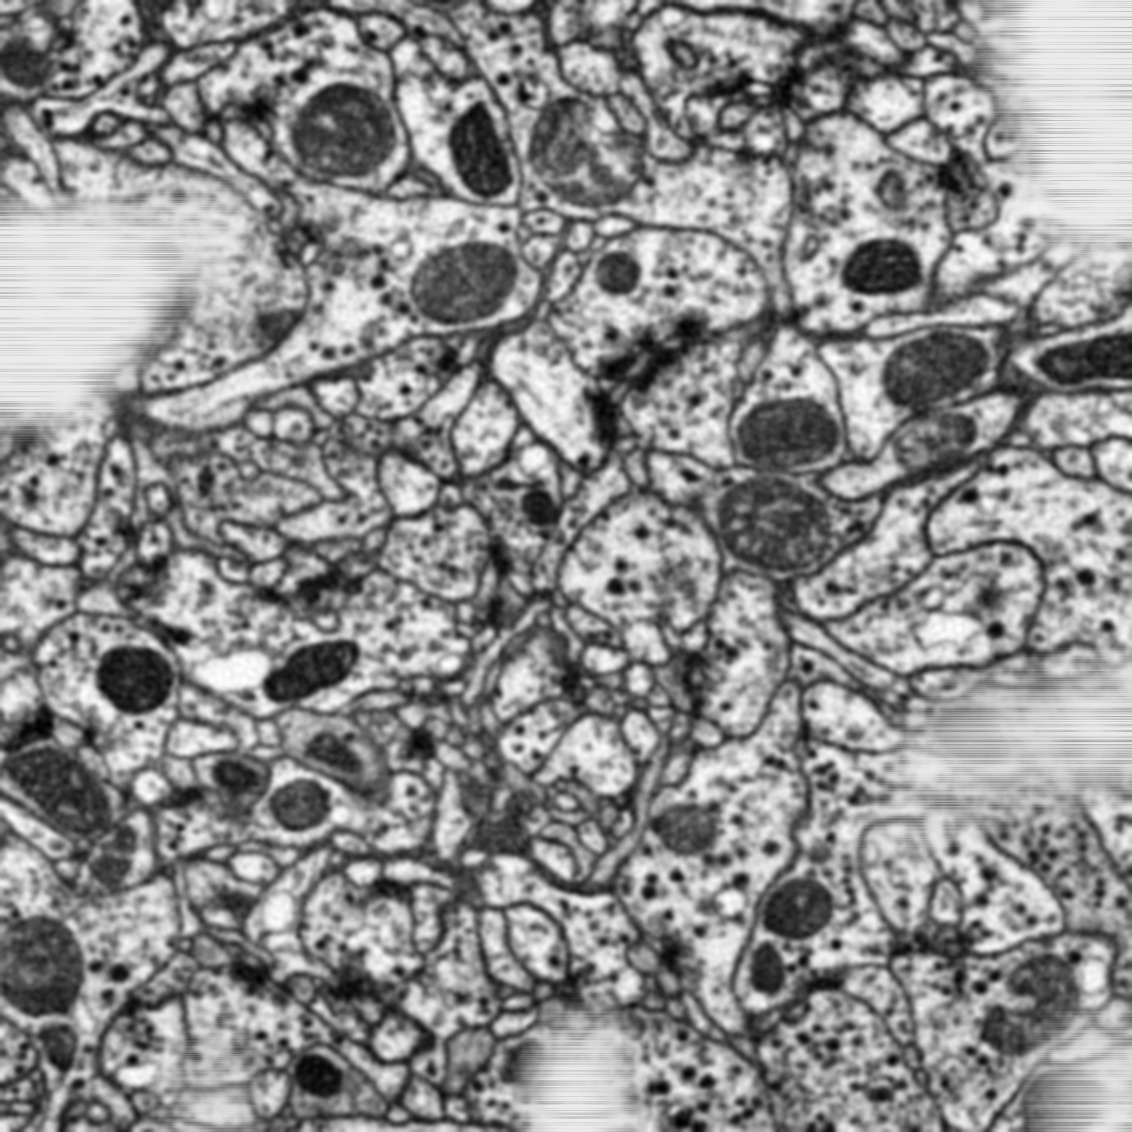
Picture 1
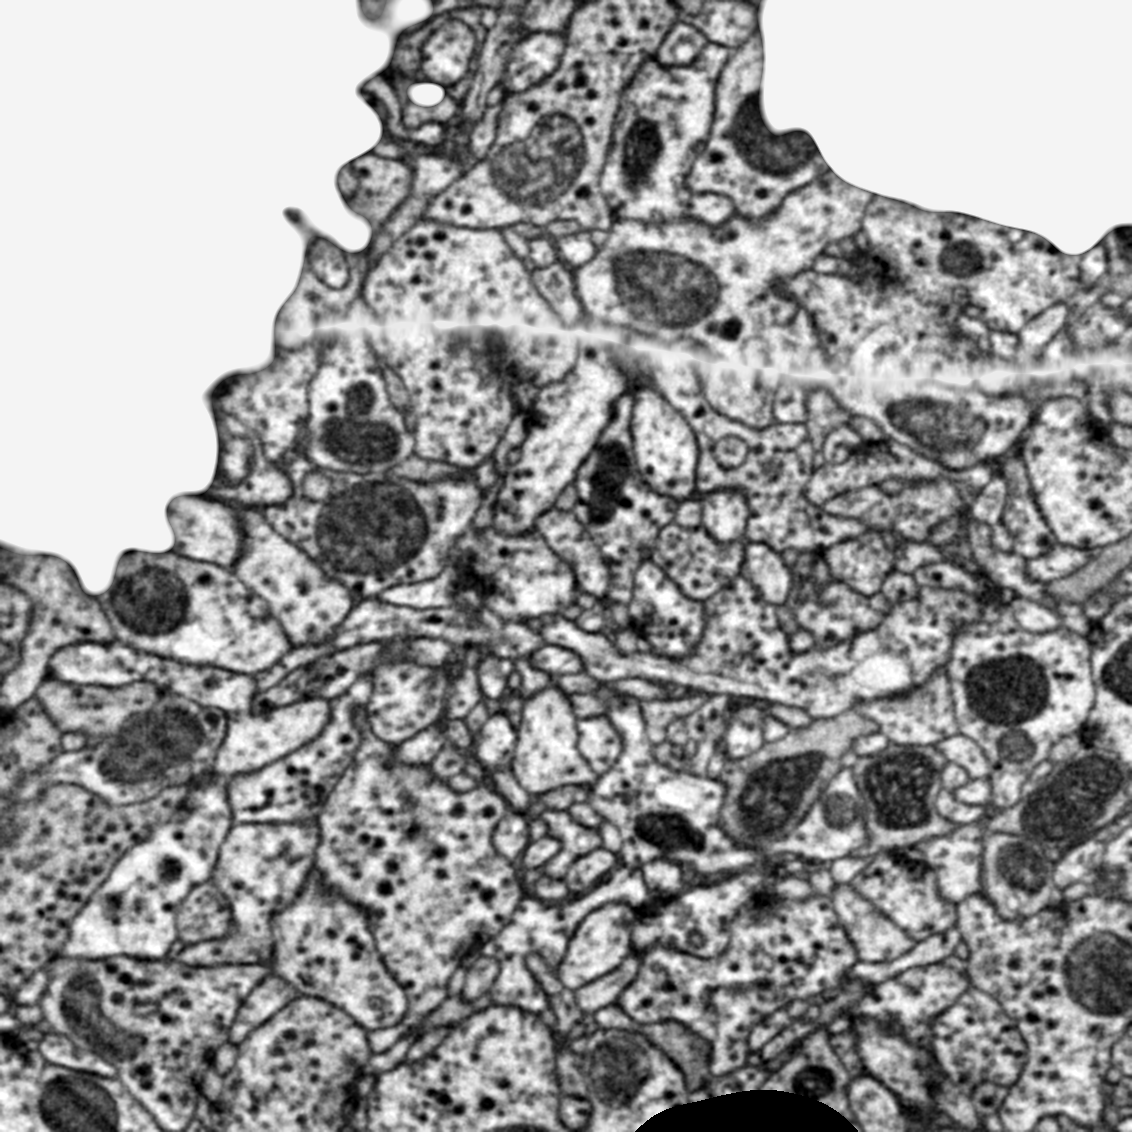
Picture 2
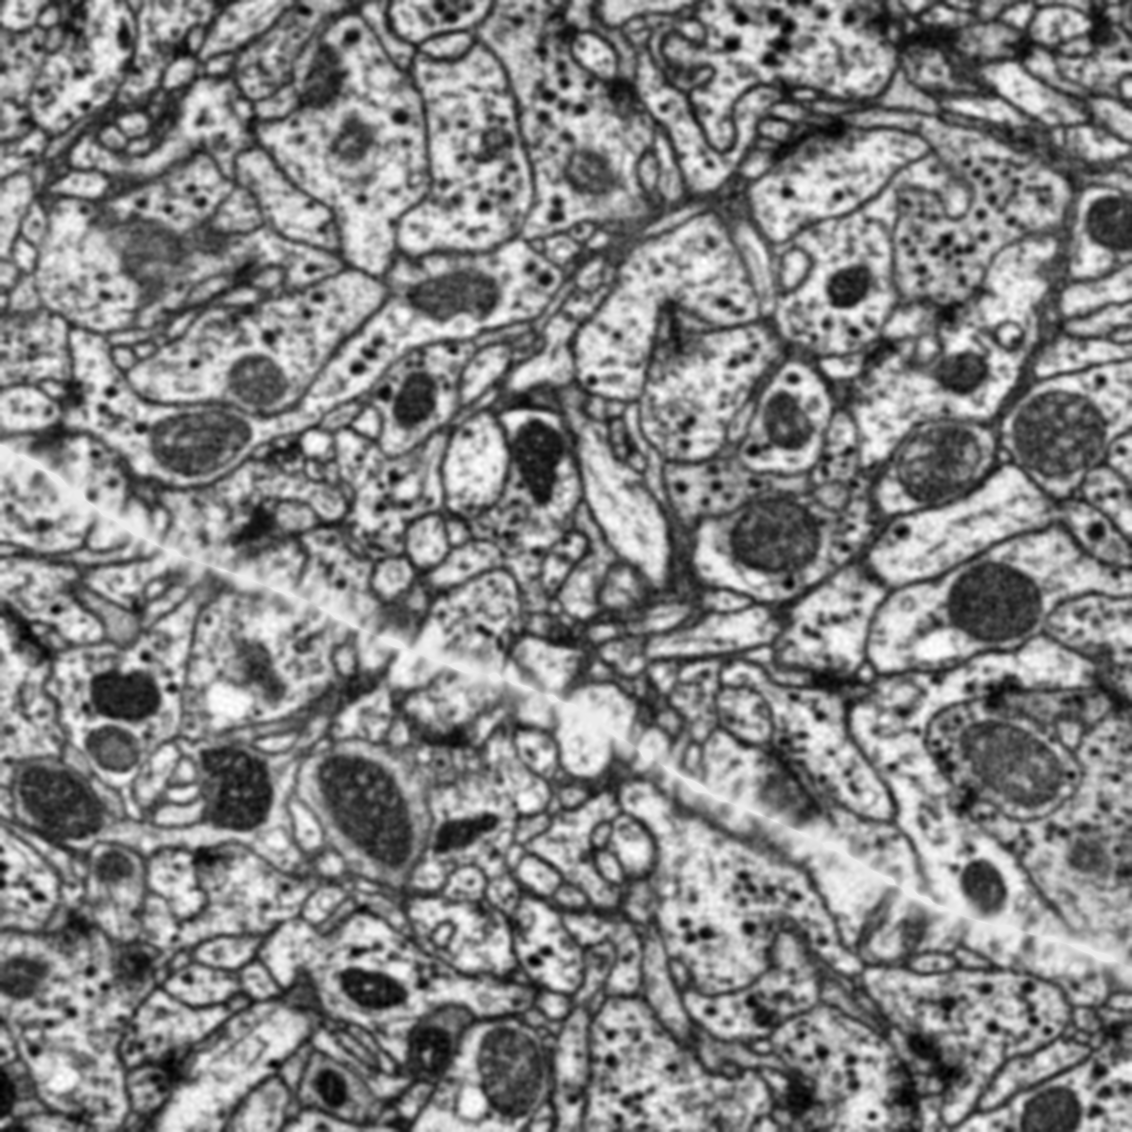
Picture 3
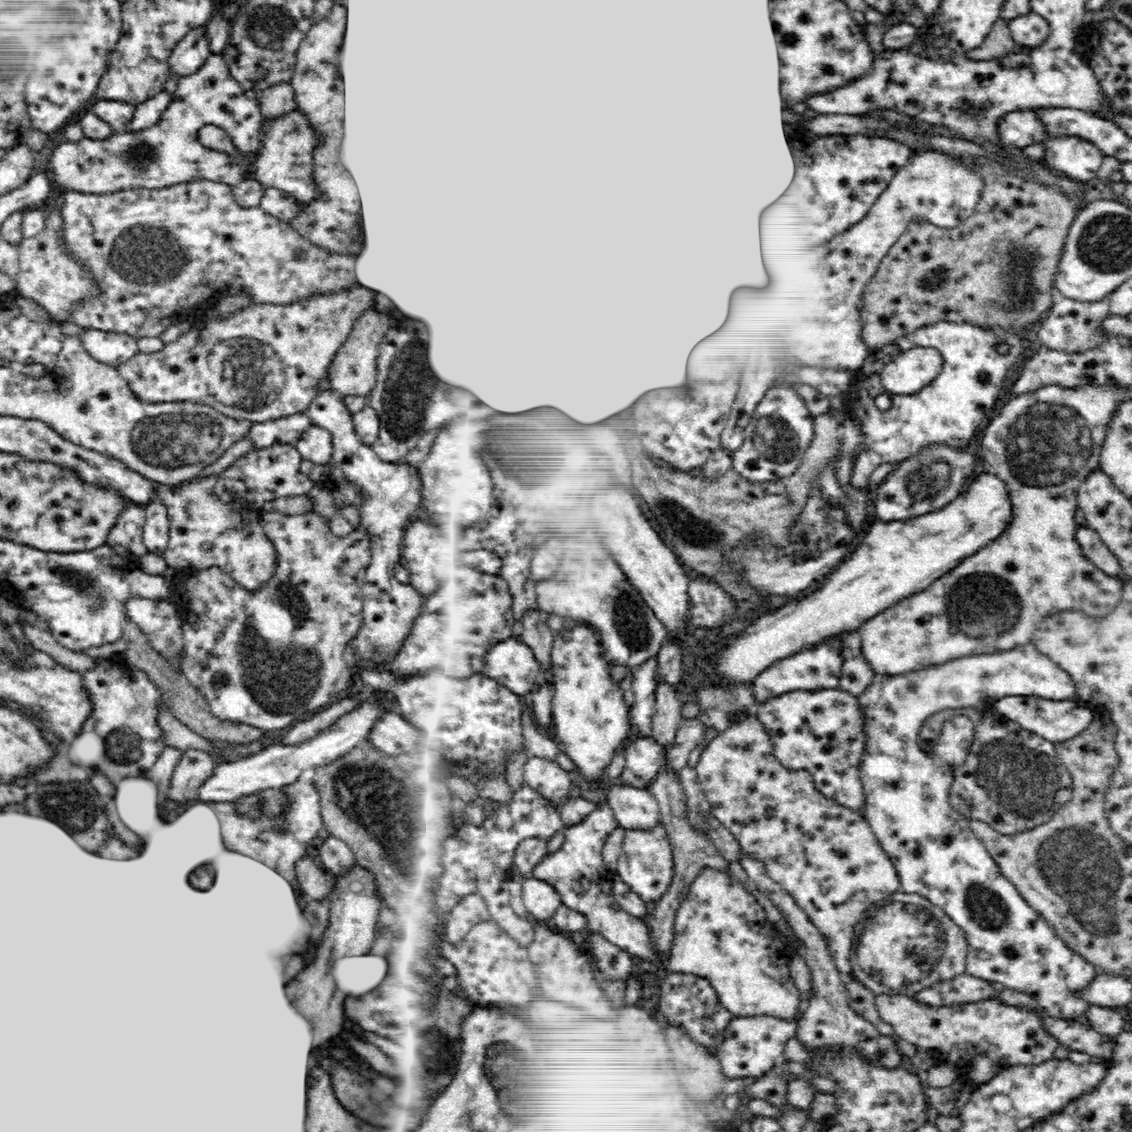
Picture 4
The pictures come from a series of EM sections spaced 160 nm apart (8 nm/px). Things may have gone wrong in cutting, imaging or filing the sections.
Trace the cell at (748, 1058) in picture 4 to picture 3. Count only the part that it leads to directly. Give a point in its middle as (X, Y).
(792, 987)

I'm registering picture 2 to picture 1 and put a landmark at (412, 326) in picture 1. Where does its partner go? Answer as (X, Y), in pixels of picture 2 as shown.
(710, 326)

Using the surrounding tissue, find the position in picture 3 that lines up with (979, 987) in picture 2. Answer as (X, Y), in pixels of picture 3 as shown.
(153, 983)

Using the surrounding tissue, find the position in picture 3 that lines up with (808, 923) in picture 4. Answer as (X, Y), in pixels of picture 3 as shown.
(800, 910)

